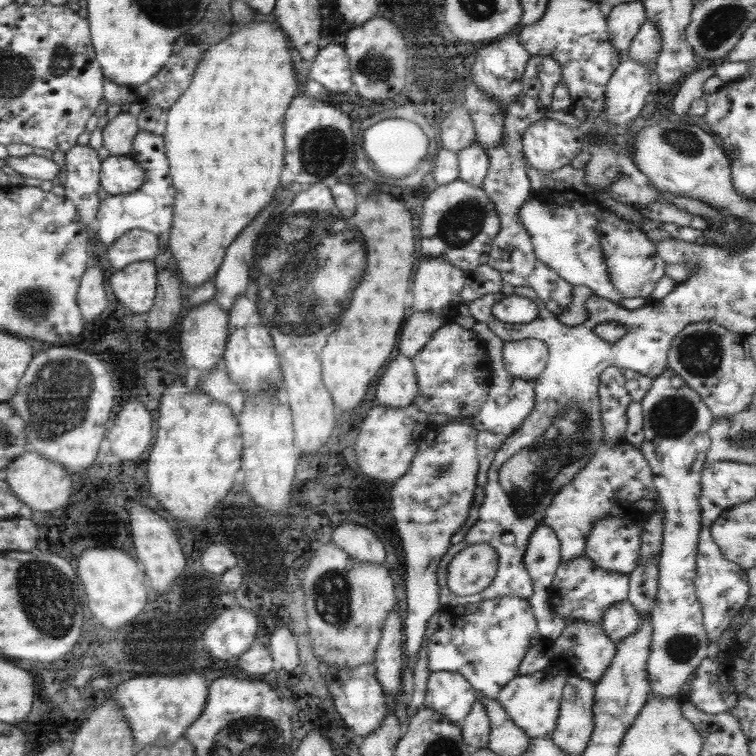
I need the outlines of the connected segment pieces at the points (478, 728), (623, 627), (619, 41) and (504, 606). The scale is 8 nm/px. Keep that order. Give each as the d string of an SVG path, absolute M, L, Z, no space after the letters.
M476 700L471 707L469 714L460 724L464 742L472 748L487 747L489 735L491 732L489 715L486 708L483 708L482 702Z
M626 599L610 605L604 611L601 627L606 635L614 641L614 644L618 644L624 637L634 633L638 625L640 625L640 614Z
M628 1L617 4L606 16L608 35L620 56L626 55L630 41L647 20L643 1Z
M500 596L476 603L449 604L440 608L438 629L432 633L426 650L428 650L428 670L432 672L458 672L466 677L479 694L490 699L496 699L498 693L516 675L526 651L542 640L529 599L516 596Z

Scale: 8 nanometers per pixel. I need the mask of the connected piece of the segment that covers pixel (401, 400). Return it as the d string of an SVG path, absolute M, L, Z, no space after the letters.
M398 355L384 370L380 382L376 384L374 402L384 407L404 408L418 395L418 379L414 358Z

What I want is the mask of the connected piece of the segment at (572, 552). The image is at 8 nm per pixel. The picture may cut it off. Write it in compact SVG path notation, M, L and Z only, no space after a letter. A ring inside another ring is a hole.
M602 443L588 459L586 467L580 469L568 484L563 484L544 511L543 524L554 530L561 544L560 562L584 555L592 523L608 515L631 520L627 509L642 498L658 498L650 465L642 452L632 444L610 448Z

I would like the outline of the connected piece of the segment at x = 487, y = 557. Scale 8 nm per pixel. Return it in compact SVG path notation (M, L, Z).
M486 542L461 549L448 565L448 588L458 596L477 594L492 583L498 571L498 554Z

